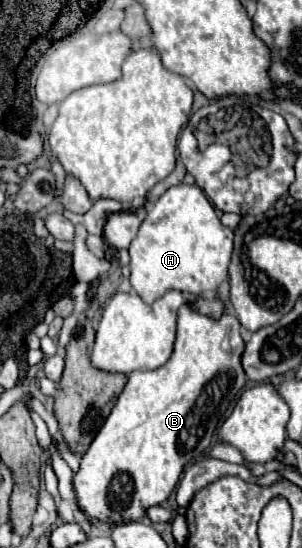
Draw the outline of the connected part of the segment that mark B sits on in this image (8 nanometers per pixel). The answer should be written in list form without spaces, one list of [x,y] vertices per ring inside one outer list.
[[[187,305],[181,307],[177,319],[177,341],[171,359],[159,369],[135,371],[129,375],[115,407],[81,457],[79,471],[73,475],[77,505],[89,519],[99,519],[111,527],[143,521],[149,507],[161,505],[169,499],[185,465],[209,449],[217,421],[247,381],[241,369],[241,353],[243,339],[239,335],[239,321],[229,309],[219,321],[213,321],[195,313]]]

